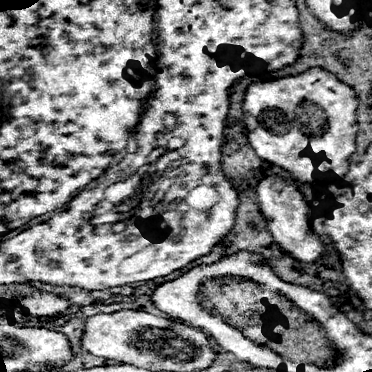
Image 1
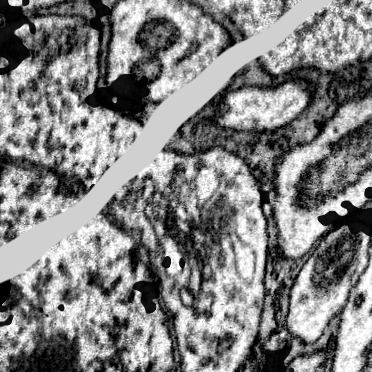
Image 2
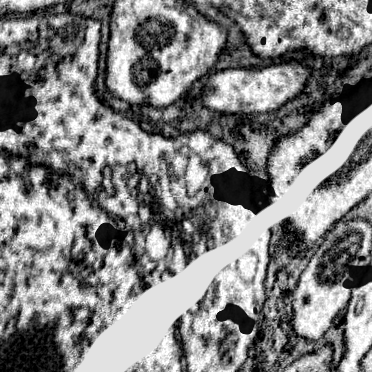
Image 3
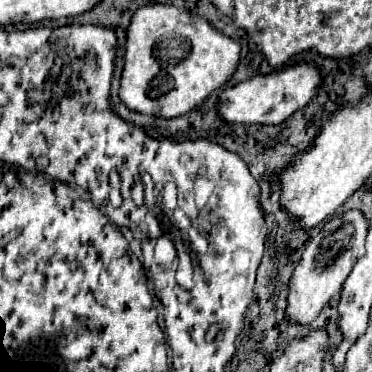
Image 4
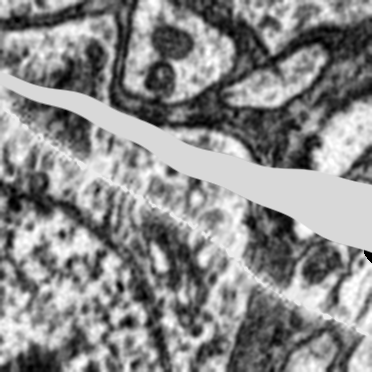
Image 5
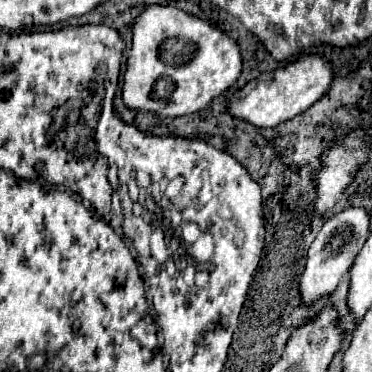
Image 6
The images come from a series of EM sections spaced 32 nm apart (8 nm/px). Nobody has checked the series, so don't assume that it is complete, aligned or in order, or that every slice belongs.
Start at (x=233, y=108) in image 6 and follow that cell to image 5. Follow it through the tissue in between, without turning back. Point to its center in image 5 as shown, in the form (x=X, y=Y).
(x=267, y=89)

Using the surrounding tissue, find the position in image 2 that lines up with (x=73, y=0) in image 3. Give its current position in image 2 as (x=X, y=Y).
(x=76, y=1)

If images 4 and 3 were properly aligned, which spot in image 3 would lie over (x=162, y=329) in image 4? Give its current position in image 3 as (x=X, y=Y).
(x=177, y=344)

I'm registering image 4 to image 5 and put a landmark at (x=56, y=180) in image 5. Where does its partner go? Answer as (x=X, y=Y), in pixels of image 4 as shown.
(x=57, y=162)

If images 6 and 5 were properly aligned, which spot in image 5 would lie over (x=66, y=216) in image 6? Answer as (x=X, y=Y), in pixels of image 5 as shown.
(x=63, y=237)

